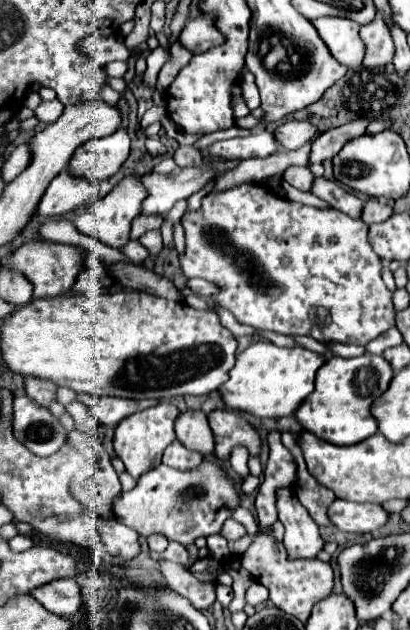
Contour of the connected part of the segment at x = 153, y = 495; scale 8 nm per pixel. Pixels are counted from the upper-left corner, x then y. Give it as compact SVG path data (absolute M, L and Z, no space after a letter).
M201 461L199 469L179 471L167 465L159 465L147 471L131 491L123 491L113 499L113 515L139 535L163 535L169 541L191 545L197 537L209 537L219 533L225 519L233 515L241 503L235 481L229 477L229 469L219 461Z

